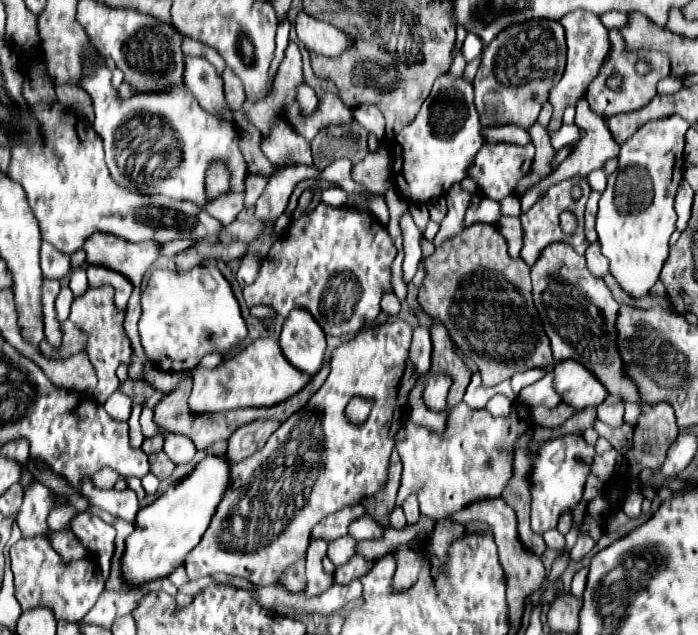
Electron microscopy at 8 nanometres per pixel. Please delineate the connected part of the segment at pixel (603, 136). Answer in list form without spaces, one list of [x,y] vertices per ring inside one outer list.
[[[582,98],[578,104],[576,104],[576,124],[580,126],[580,128],[584,128],[586,130],[586,136],[576,144],[576,148],[574,148],[574,152],[552,172],[552,174],[548,174],[548,176],[544,176],[542,180],[538,180],[534,186],[530,186],[524,194],[522,194],[522,210],[526,212],[550,186],[554,186],[554,184],[558,184],[558,182],[562,182],[564,178],[570,178],[570,176],[586,176],[588,172],[592,172],[592,170],[598,170],[598,168],[602,168],[602,164],[608,160],[608,158],[616,158],[616,154],[618,154],[618,150],[620,150],[620,146],[616,144],[616,140],[612,138],[612,134],[610,134],[610,130],[608,130],[608,126],[606,126],[606,122],[604,122],[604,118],[600,118],[600,116],[596,116],[592,110],[590,110],[590,106],[588,106],[588,102]]]

